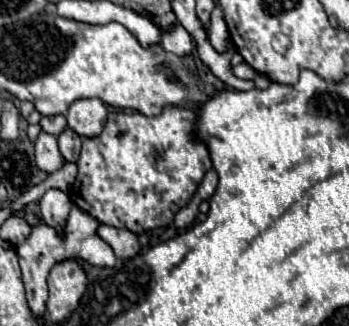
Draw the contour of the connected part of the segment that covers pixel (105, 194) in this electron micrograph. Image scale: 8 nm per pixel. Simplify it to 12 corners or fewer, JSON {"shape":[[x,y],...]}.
{"shape":[[112,112],[78,198],[134,234],[170,226],[212,168],[196,114]]}

